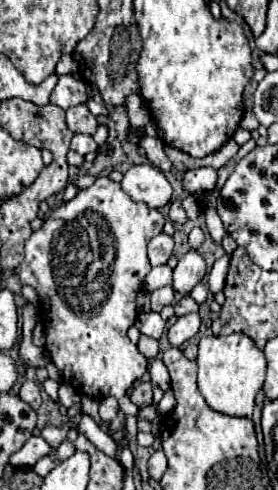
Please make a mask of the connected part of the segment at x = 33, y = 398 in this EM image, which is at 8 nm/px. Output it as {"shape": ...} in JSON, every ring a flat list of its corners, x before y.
{"shape":[[26,381,20,389,20,399,28,403,32,409,40,409,42,405,42,395,40,395,40,385,36,381]]}

